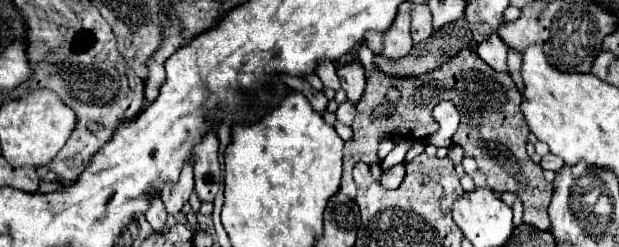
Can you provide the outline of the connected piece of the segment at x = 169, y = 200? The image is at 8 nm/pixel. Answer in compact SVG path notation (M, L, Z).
M186 161L180 173L178 183L166 183L162 187L162 201L166 205L166 211L170 215L176 215L182 205L188 201L190 193L194 191L194 175L192 175L192 163Z

